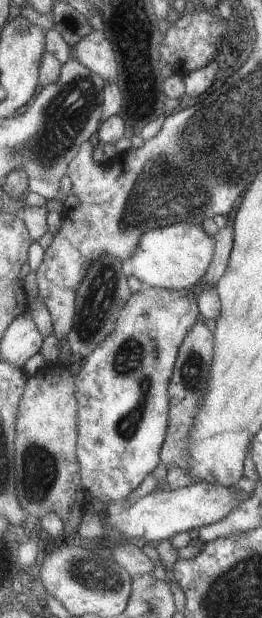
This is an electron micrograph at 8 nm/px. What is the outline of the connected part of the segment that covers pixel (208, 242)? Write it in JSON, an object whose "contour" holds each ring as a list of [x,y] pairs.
{"contour":[[[177,222],[176,224],[155,228],[140,235],[137,247],[129,258],[133,277],[151,287],[168,290],[189,289],[197,285],[208,265],[214,250],[214,238],[207,234],[199,224]]]}

